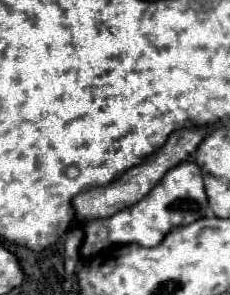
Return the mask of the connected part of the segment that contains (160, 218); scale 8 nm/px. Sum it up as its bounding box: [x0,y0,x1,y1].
[82,161,210,259]

